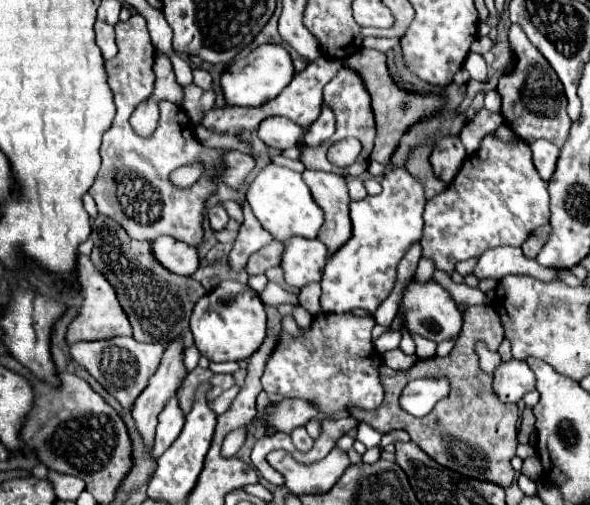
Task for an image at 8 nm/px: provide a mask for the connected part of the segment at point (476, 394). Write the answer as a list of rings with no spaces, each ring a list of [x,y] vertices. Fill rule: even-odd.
[[[471,305],[463,313],[465,325],[463,333],[459,335],[459,341],[451,349],[447,357],[429,357],[417,361],[407,371],[395,371],[387,365],[379,369],[381,383],[385,389],[385,399],[379,409],[371,413],[353,413],[353,417],[359,417],[361,421],[375,427],[379,433],[387,433],[391,429],[405,429],[413,443],[417,443],[431,459],[435,459],[439,465],[449,467],[457,473],[489,479],[497,485],[507,487],[515,475],[511,467],[511,457],[515,457],[517,449],[517,405],[503,405],[495,393],[491,393],[491,377],[487,377],[479,369],[479,359],[475,355],[475,341],[483,339],[491,351],[497,351],[497,347],[503,341],[503,327],[499,321],[499,315],[491,305]],[[415,377],[447,377],[451,383],[451,393],[443,397],[435,409],[425,417],[411,417],[403,409],[399,409],[399,393],[403,387],[415,379]]]

